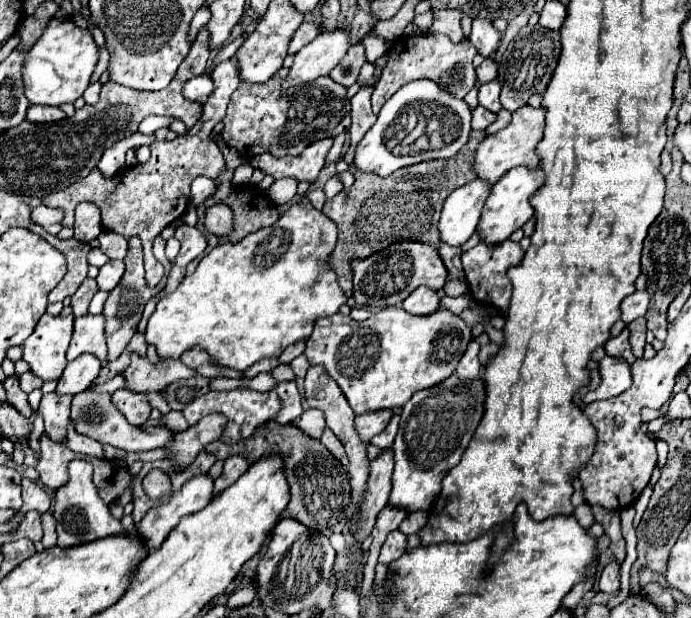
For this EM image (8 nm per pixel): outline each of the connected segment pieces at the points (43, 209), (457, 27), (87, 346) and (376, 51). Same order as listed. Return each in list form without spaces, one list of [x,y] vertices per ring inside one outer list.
[[[39,205],[31,211],[31,219],[41,225],[45,231],[49,233],[59,233],[63,229],[61,221],[63,221],[63,211],[61,209],[53,209],[47,205]]]
[[[435,9],[433,11],[433,23],[429,29],[423,29],[419,33],[443,33],[451,41],[461,41],[461,13],[457,9]]]
[[[81,315],[75,317],[75,331],[67,351],[67,359],[75,359],[81,353],[93,353],[105,365],[107,345],[105,345],[105,317],[103,315]]]
[[[371,29],[369,33],[365,33],[365,37],[361,39],[361,43],[365,45],[367,61],[369,61],[369,63],[375,63],[375,59],[379,59],[379,57],[385,53],[385,41],[383,41],[383,37],[375,35],[373,29]]]

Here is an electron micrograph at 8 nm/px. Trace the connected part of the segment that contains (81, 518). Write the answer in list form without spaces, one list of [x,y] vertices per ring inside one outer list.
[[[73,459],[69,463],[69,481],[55,491],[53,517],[57,521],[57,535],[59,535],[57,545],[59,547],[73,547],[73,545],[89,543],[89,541],[95,541],[95,539],[101,539],[107,535],[123,533],[119,519],[115,519],[111,515],[107,503],[103,503],[103,499],[97,493],[97,487],[93,483],[91,463],[87,463],[83,459]]]

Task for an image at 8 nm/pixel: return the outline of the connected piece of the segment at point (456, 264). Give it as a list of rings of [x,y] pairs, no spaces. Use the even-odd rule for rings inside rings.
[[[439,243],[439,255],[449,271],[449,277],[461,279],[463,277],[463,267],[461,267],[461,247],[451,247],[445,243]]]

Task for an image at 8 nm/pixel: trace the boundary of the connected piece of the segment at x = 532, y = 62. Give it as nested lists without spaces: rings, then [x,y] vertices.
[[[527,25],[519,31],[517,39],[509,43],[507,51],[499,57],[499,77],[501,83],[501,105],[507,111],[515,111],[523,105],[527,105],[529,97],[533,93],[543,93],[553,77],[553,71],[557,67],[557,59],[561,55],[561,35],[559,31],[545,29],[541,25]]]

